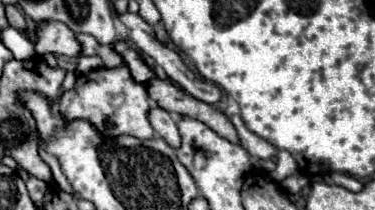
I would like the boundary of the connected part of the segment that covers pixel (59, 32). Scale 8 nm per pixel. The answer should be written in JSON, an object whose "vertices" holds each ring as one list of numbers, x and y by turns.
{"vertices":[[41,21,35,27,35,53,39,57,47,53,79,57,81,47,67,25,61,25,59,21]]}

